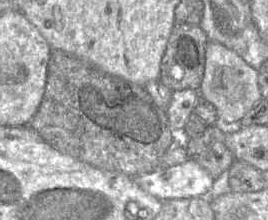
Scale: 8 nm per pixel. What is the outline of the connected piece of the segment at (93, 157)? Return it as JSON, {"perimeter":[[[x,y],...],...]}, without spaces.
{"perimeter":[[[61,50],[51,51],[45,92],[29,127],[62,153],[97,168],[121,172],[132,178],[167,168],[162,166],[162,158],[174,146],[172,129],[165,112],[154,103],[144,87],[104,73]]]}

